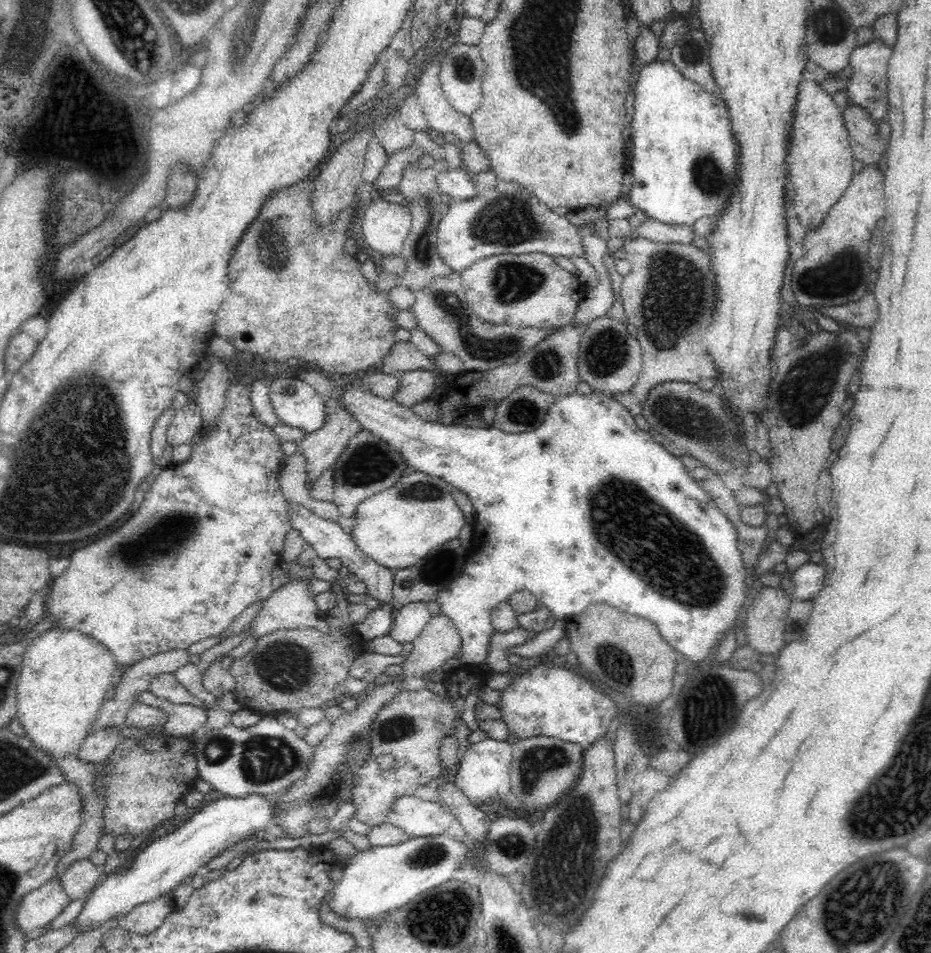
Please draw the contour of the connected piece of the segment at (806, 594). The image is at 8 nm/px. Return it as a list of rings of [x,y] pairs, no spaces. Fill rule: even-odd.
[[[807,561],[794,572],[791,578],[794,584],[794,598],[798,600],[814,600],[824,586],[825,566]]]

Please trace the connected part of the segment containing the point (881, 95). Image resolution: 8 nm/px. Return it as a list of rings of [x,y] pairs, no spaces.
[[[874,38],[873,41],[854,48],[851,52],[849,65],[851,66],[851,79],[848,80],[846,95],[854,105],[862,107],[877,124],[884,122],[887,112],[890,110],[888,102],[888,63],[892,48],[881,39]]]

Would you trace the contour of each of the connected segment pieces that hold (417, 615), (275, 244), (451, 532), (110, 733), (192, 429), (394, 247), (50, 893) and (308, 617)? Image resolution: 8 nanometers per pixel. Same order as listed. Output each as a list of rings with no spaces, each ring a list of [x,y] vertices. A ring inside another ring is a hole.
[[[420,601],[407,604],[399,610],[391,625],[391,637],[399,643],[412,643],[431,618],[428,604]]]
[[[304,178],[295,185],[274,190],[256,219],[242,232],[244,236],[240,236],[228,262],[230,285],[215,317],[214,335],[227,339],[238,352],[246,353],[253,360],[270,357],[286,362],[292,357],[299,358],[321,367],[326,375],[372,371],[395,343],[397,326],[388,319],[388,314],[397,311],[388,303],[386,295],[378,296],[375,286],[364,279],[359,261],[342,253],[349,211],[342,211],[337,221],[321,229],[314,225],[310,207],[312,188],[314,182]]]
[[[414,472],[408,476],[402,476],[400,480],[390,488],[377,492],[374,496],[368,497],[357,506],[355,518],[353,520],[353,539],[356,546],[375,560],[381,566],[388,568],[391,572],[404,570],[415,566],[415,564],[428,552],[440,545],[446,544],[449,540],[458,539],[460,530],[466,526],[464,514],[457,507],[452,499],[452,486],[448,488],[444,480],[426,476],[422,472]],[[420,488],[426,488],[426,496],[420,496]]]
[[[119,727],[98,729],[83,740],[76,755],[84,763],[102,764],[117,749],[120,741]]]
[[[188,402],[175,410],[170,427],[166,432],[166,444],[172,448],[181,444],[189,444],[202,428],[200,407],[196,402]]]
[[[379,198],[363,209],[361,231],[366,247],[383,256],[400,255],[410,232],[408,207]]]
[[[54,876],[40,888],[23,896],[14,923],[22,933],[34,932],[47,926],[68,904],[69,898],[62,889],[61,880]]]
[[[311,574],[310,579],[289,579],[286,584],[283,584],[277,591],[274,591],[263,604],[260,609],[258,616],[251,622],[249,627],[250,633],[254,636],[263,637],[265,634],[276,632],[277,630],[284,629],[318,629],[318,631],[324,633],[324,635],[329,635],[330,629],[326,625],[326,613],[320,611],[314,601],[316,594],[311,590],[311,579],[313,578]]]

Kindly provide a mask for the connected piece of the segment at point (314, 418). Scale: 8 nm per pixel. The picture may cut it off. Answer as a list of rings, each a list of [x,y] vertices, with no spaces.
[[[274,379],[268,386],[268,396],[278,421],[288,427],[308,434],[325,424],[324,400],[302,379]]]

